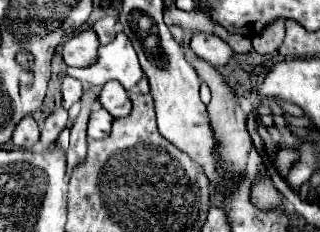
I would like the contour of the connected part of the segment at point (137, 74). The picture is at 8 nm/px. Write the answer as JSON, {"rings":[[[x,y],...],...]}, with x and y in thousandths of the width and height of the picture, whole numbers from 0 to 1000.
{"rings":[[[372,138],[359,172],[334,198],[309,198],[309,250],[266,293],[209,293],[216,328],[234,328],[253,353],[328,362],[334,345],[366,345],[391,388],[409,388],[453,328],[428,233],[409,198],[409,172]]]}

